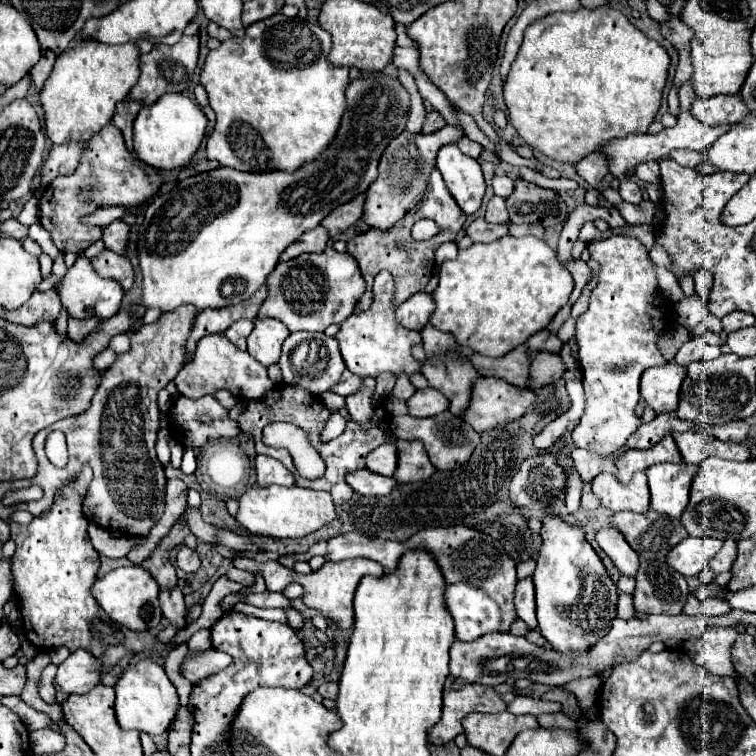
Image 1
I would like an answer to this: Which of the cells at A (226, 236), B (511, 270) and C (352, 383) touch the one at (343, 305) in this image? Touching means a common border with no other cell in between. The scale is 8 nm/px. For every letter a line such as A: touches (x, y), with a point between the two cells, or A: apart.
A: touches (271, 272)
B: apart
C: apart

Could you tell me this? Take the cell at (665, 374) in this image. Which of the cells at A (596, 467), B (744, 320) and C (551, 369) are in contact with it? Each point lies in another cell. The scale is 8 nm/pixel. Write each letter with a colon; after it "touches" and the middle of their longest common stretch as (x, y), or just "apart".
A: apart
B: apart
C: apart

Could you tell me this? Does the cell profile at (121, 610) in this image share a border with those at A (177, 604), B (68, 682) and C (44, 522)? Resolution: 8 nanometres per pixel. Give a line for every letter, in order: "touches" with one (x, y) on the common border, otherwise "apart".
A: touches (159, 603)
B: apart
C: touches (108, 613)

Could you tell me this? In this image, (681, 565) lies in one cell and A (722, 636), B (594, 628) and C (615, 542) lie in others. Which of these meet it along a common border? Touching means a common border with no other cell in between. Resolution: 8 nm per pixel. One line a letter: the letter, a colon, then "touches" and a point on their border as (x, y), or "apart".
A: apart
B: apart
C: apart

